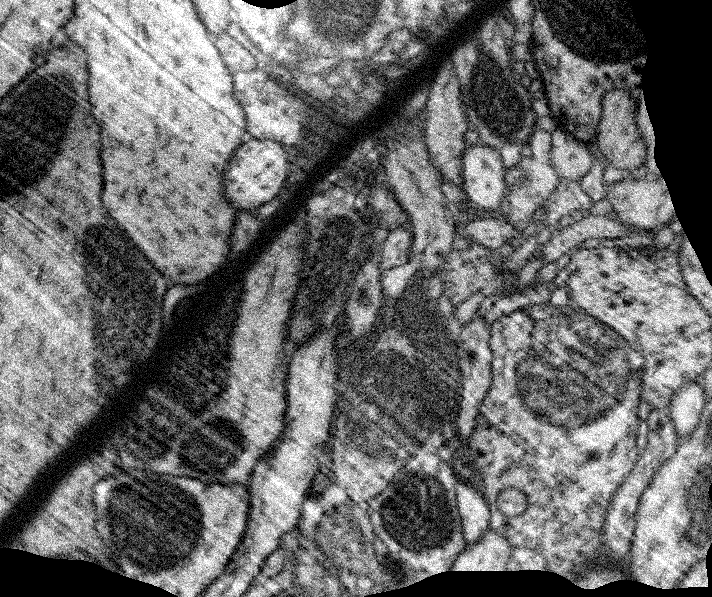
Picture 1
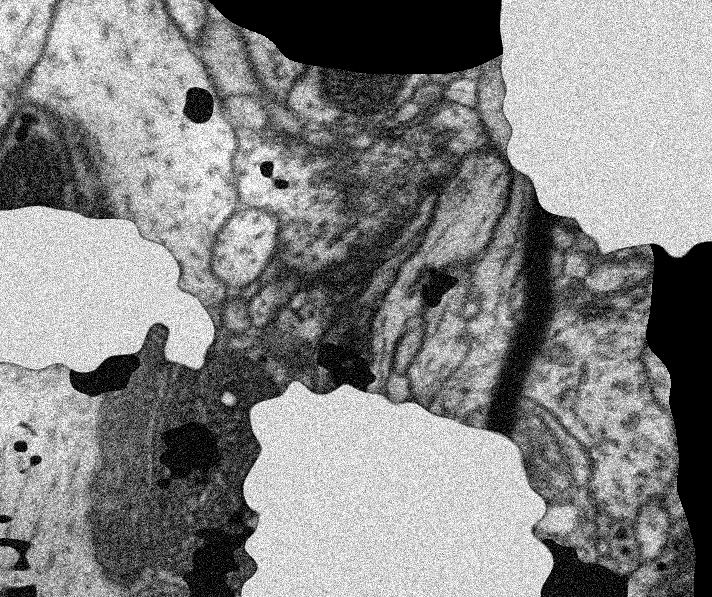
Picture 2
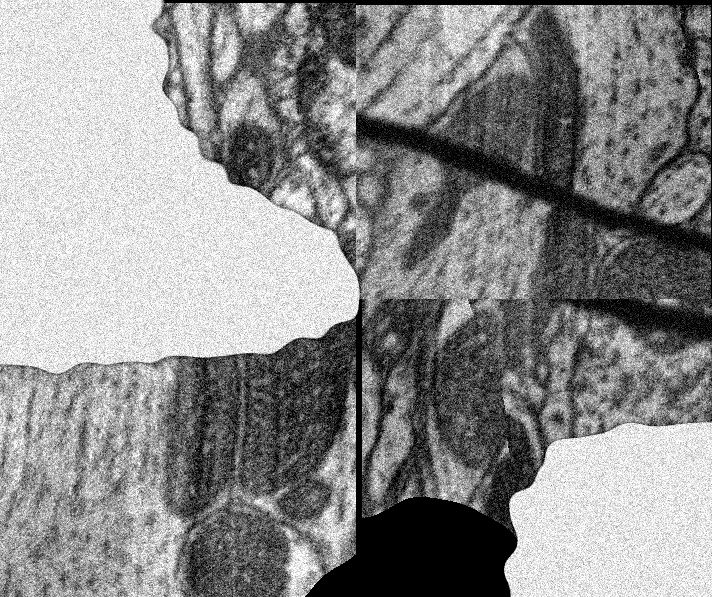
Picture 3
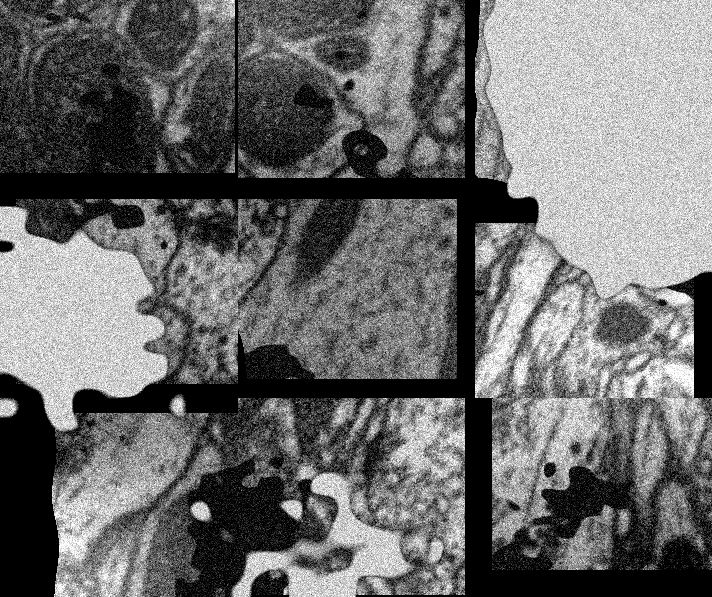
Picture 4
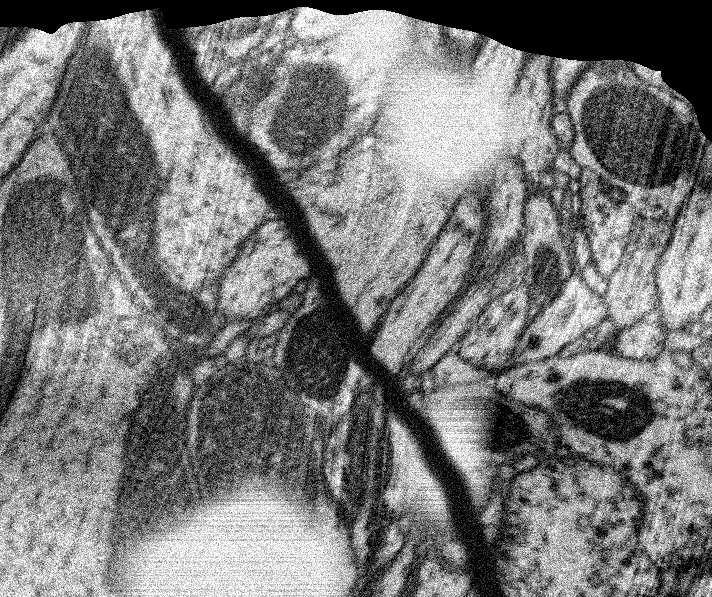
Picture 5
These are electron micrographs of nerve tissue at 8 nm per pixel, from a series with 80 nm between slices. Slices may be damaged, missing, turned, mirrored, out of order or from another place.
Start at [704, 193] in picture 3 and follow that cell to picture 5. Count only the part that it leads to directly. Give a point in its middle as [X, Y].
[275, 260]

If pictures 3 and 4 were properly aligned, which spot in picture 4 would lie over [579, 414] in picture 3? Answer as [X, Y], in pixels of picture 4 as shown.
[374, 493]

